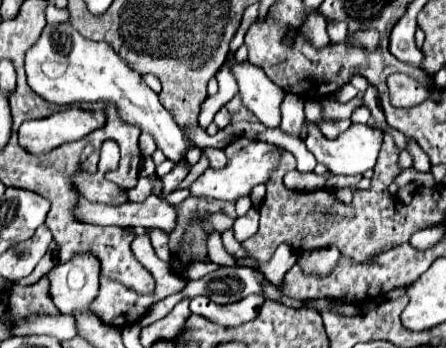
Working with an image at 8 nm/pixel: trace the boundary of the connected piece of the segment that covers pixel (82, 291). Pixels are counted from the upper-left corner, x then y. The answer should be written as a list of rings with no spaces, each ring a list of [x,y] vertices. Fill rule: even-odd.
[[[79,254],[71,262],[51,270],[51,298],[63,314],[91,312],[91,304],[99,294],[99,260],[91,254]]]

